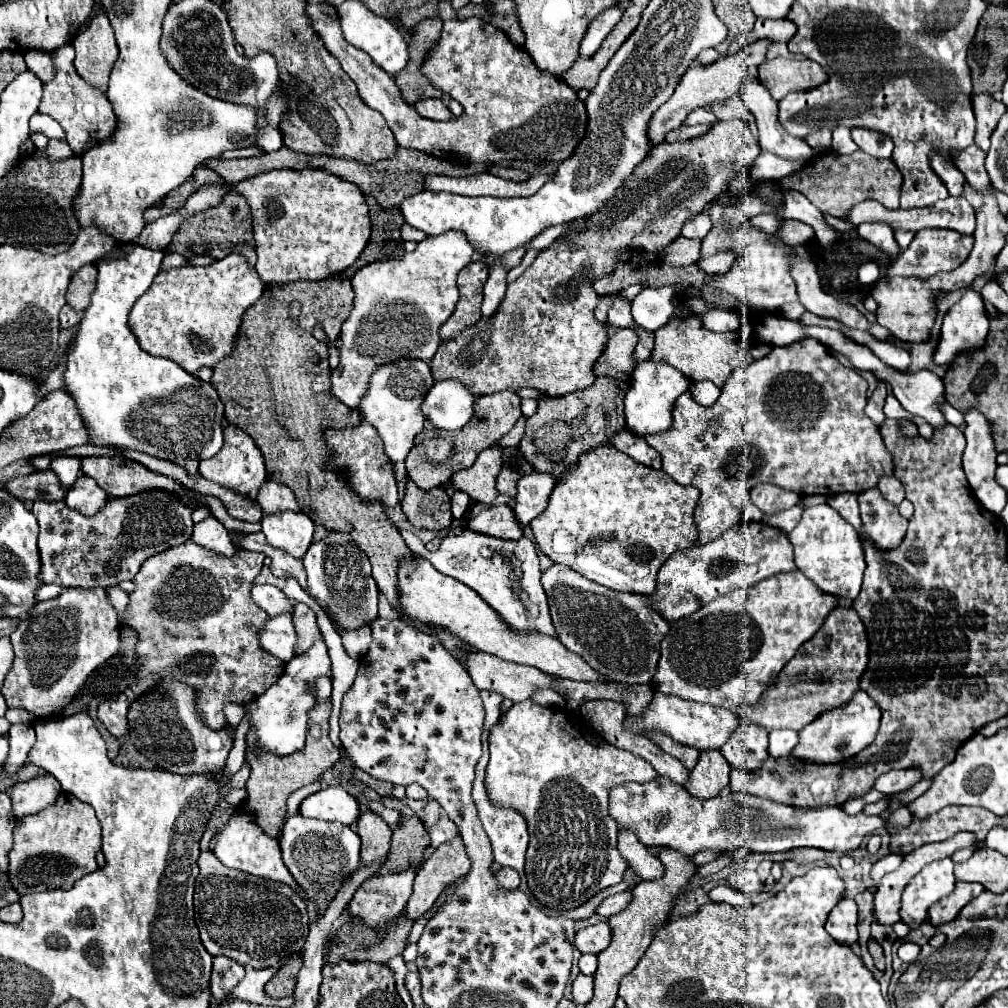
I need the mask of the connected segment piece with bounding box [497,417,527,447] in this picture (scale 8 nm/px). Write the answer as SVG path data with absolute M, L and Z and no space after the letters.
M521 417L517 421L517 425L513 425L513 429L509 433L505 433L505 437L501 437L501 441L497 441L497 443L501 447L517 447L523 437L523 431L525 431L525 421L527 421L527 417Z

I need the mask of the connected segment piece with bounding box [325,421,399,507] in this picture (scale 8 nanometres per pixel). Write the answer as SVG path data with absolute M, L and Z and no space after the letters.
M363 421L359 427L349 427L341 431L329 429L325 431L325 441L335 451L329 465L339 467L349 477L351 487L361 495L361 499L367 499L367 501L377 499L387 507L393 507L399 503L395 475L393 475L393 461L389 461L389 457L385 455L383 441L373 425Z

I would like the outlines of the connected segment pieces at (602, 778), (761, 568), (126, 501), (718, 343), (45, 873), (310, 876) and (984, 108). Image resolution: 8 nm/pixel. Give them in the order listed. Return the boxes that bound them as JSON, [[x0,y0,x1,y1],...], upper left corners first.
[[485,703,657,909],[649,521,793,623],[33,493,193,587],[653,315,753,387],[9,793,101,895],[279,815,359,919],[973,95,1007,153]]

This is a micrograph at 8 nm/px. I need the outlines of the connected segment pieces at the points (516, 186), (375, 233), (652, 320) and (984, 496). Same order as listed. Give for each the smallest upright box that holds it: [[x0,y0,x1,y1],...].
[[425,173,549,197],[341,197,405,279],[631,289,673,333],[963,407,1007,513]]

